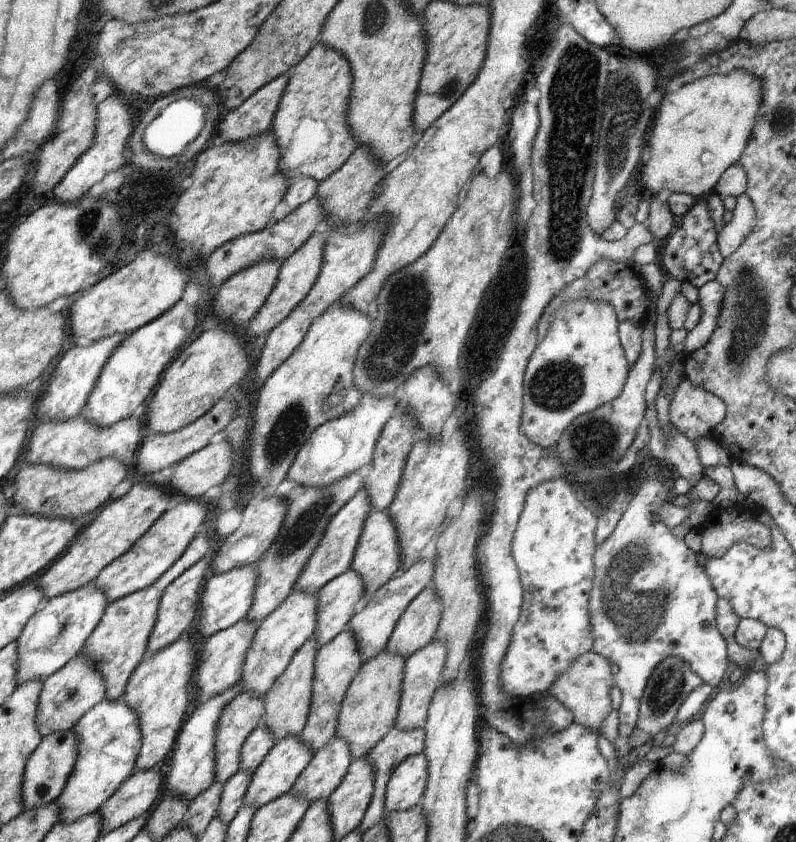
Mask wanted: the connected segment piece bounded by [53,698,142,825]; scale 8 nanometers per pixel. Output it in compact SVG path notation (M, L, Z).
M123 698L104 699L88 710L73 729L79 738L78 756L62 794L53 802L57 808L56 823L66 825L99 810L132 773L142 746L138 716Z

